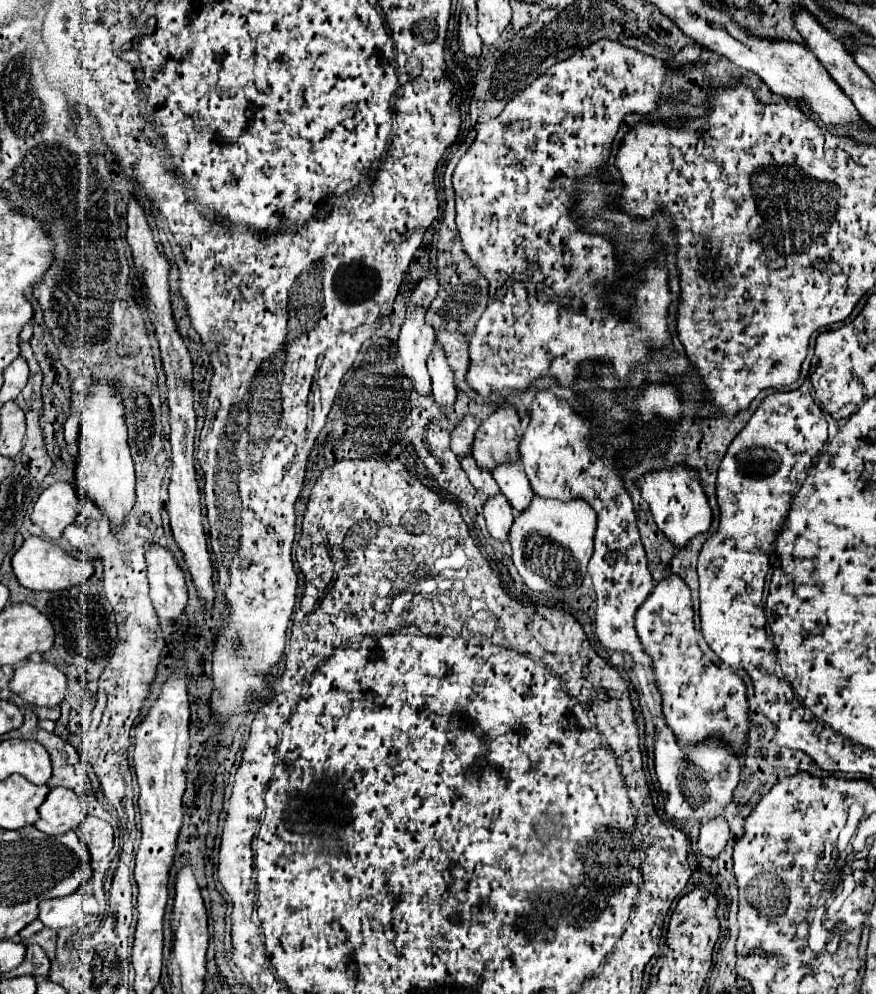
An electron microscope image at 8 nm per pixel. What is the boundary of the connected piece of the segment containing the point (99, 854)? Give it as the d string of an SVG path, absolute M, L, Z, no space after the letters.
M87 816L81 822L77 836L83 844L87 844L93 866L97 866L113 848L113 826L101 818Z

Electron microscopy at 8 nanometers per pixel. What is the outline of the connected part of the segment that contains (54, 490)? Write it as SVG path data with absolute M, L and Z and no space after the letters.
M55 482L41 492L39 500L33 506L31 520L33 524L41 526L51 540L57 540L61 538L65 526L69 526L75 520L77 502L79 500L71 484Z

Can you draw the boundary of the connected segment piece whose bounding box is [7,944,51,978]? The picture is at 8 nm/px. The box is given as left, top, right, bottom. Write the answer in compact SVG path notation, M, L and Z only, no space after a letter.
M29 944L23 964L21 964L19 968L7 972L7 978L21 976L21 974L31 974L31 976L35 976L35 978L39 978L39 976L47 976L49 966L51 966L51 962L49 962L45 950L43 950L41 946L37 946L37 944Z

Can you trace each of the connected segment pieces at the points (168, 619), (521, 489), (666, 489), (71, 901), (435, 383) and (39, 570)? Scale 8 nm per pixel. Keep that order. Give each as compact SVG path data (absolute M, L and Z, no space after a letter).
M161 546L149 548L147 564L153 608L161 624L173 624L187 604L185 574L181 572L173 554Z
M521 462L501 464L501 466L493 468L493 478L497 480L501 492L507 496L507 500L511 502L515 512L523 512L529 506L531 498L535 496L529 486L529 480L521 468Z
M677 466L677 468L657 472L657 474L647 474L639 480L639 486L641 486L643 500L651 506L657 528L665 534L669 542L673 542L675 548L685 548L693 536L709 530L711 508L707 504L699 478L693 470L685 466Z
M77 890L65 898L53 898L53 900L43 900L39 904L39 920L53 930L65 928L65 926L83 926L91 924L99 914L97 900L83 892Z
M437 342L433 344L433 352L429 354L427 368L429 368L429 376L431 376L431 392L437 400L437 404L453 406L455 396L457 396L453 370L449 368L449 364L445 360L445 352L443 352L441 344L437 344Z
M29 536L13 556L13 572L21 586L29 590L53 592L53 590L65 590L81 584L83 580L89 580L93 574L93 566L91 562L81 562L69 556L65 550L61 550L57 544L51 544L49 540L43 540L39 536Z

